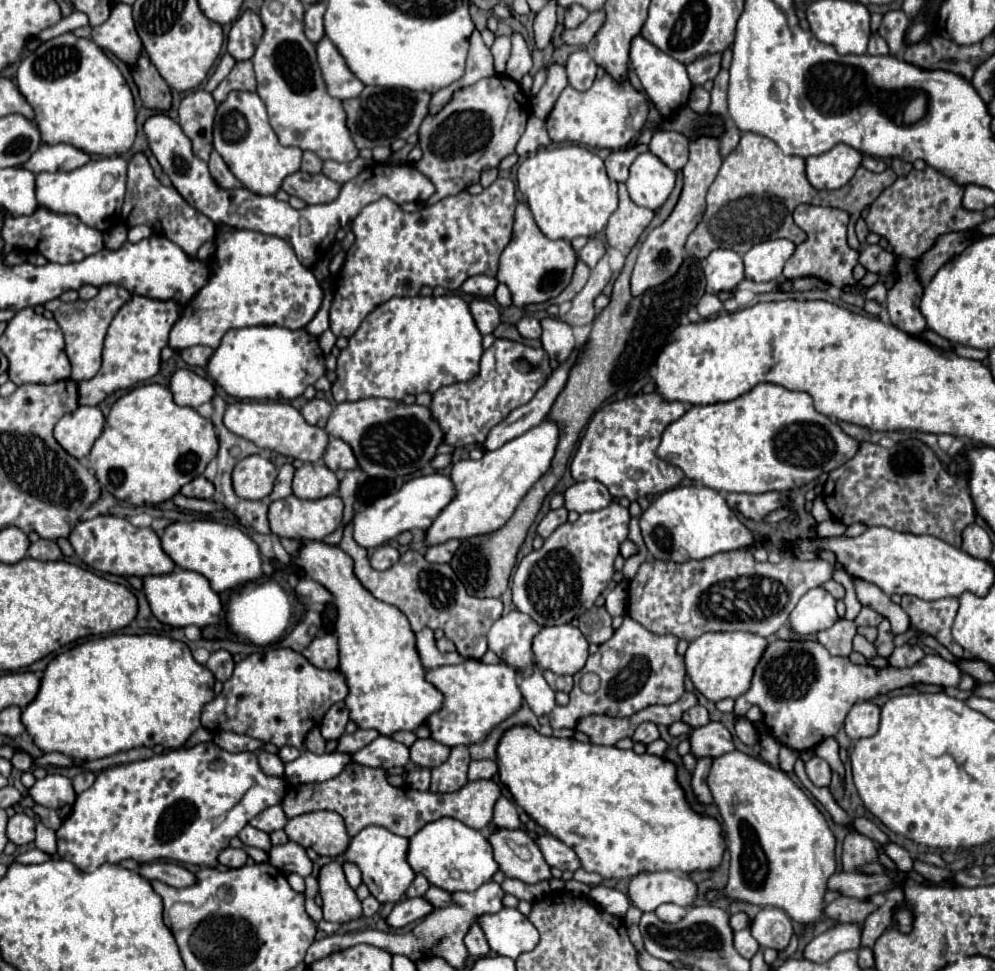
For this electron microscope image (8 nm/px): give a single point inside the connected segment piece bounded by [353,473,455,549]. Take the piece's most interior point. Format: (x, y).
(415, 506)

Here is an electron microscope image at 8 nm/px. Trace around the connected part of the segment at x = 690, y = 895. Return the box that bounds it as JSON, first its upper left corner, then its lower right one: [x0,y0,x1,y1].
[629,871,697,913]

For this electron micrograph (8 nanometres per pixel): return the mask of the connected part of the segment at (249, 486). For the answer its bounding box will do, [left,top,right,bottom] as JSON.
[233,455,277,501]

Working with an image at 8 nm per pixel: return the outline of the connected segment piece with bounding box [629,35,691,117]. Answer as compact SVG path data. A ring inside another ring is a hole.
M635 35L631 41L631 51L629 51L629 59L631 59L631 67L635 69L645 93L649 95L649 99L655 103L655 107L661 111L661 115L669 117L673 115L679 107L683 107L689 99L691 93L691 81L687 77L685 65L681 65L679 61L675 61L671 55L663 53L661 49L657 49L655 45L651 45L647 39L643 39L641 35Z

